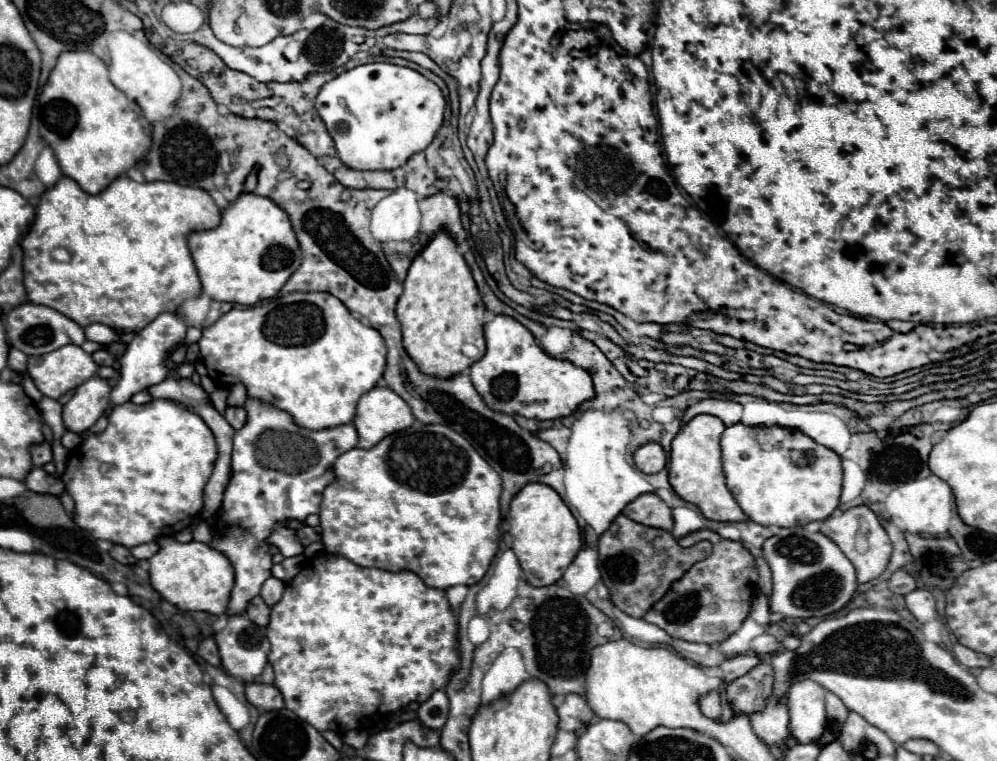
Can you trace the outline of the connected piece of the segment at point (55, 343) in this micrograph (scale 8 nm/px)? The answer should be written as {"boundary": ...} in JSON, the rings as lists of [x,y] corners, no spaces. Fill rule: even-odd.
{"boundary":[[[22,303],[18,307],[14,307],[6,319],[4,319],[4,327],[6,327],[6,335],[8,335],[8,343],[10,347],[22,351],[24,355],[46,355],[50,351],[56,351],[58,347],[64,345],[82,345],[84,343],[84,329],[80,325],[76,325],[72,319],[64,317],[62,313],[44,307],[44,305],[36,305],[36,303]]]}

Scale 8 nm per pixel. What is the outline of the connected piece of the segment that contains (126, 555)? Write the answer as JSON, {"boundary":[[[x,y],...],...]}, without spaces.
{"boundary":[[[112,545],[112,549],[110,549],[108,553],[110,553],[110,557],[114,557],[114,559],[120,561],[120,563],[126,563],[126,565],[138,563],[138,561],[132,557],[132,553],[130,553],[124,545]]]}

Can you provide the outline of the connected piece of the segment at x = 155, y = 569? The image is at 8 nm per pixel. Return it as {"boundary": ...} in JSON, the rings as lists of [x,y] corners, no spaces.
{"boundary":[[[160,537],[160,551],[148,561],[152,587],[182,611],[206,611],[224,615],[234,587],[234,569],[228,557],[208,543],[180,543],[174,537]]]}

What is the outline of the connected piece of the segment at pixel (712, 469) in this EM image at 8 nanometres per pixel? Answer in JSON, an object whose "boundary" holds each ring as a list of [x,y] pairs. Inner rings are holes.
{"boundary":[[[696,415],[690,423],[686,423],[672,441],[668,481],[680,499],[696,505],[706,519],[742,523],[748,521],[748,515],[738,507],[732,493],[728,491],[720,463],[720,437],[724,429],[724,423],[712,415]]]}

